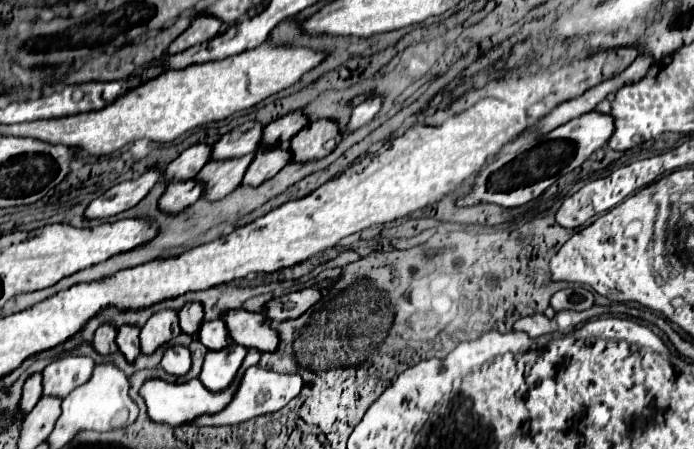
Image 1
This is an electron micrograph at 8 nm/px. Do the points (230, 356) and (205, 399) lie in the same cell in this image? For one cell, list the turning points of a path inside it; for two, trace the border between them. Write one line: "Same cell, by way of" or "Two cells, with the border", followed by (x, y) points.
Two cells, with the border (199, 377), (200, 382), (208, 390), (224, 390), (234, 381), (249, 349)

